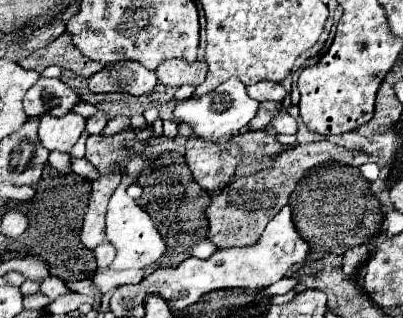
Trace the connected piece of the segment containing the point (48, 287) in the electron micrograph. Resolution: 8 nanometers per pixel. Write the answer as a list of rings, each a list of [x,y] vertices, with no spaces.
[[[48,275],[40,285],[40,292],[44,293],[52,302],[60,295],[70,292],[70,290],[62,279]]]

